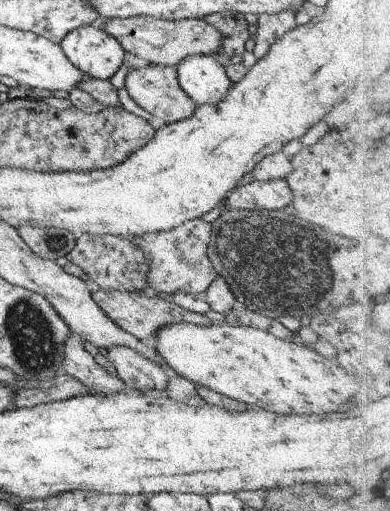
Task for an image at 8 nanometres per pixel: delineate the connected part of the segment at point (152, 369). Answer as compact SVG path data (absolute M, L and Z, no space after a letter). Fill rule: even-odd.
M113 346L113 348L107 348L105 351L113 373L124 383L125 388L145 394L149 394L151 391L158 394L163 393L169 380L166 374L167 369L144 358L139 352L135 352L131 348L125 348L125 346Z

